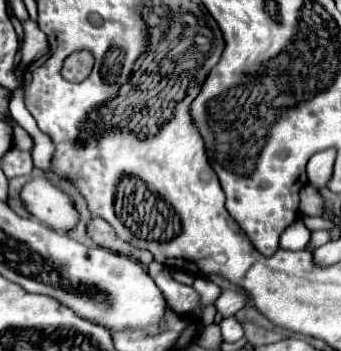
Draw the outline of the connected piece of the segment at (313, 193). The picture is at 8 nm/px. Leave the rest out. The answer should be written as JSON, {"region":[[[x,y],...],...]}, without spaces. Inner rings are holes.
{"region":[[[307,184],[301,192],[301,204],[299,204],[299,211],[302,214],[309,216],[321,217],[325,211],[325,198],[319,192],[319,188],[315,188],[313,184]]]}

